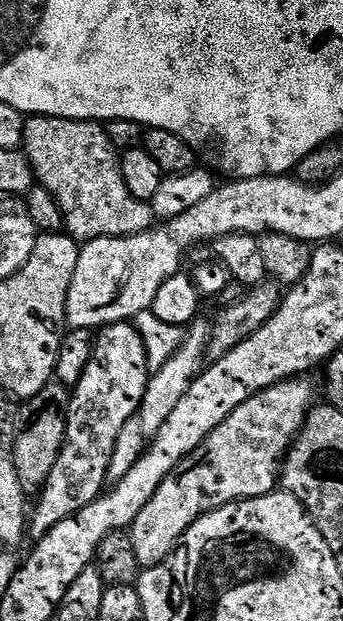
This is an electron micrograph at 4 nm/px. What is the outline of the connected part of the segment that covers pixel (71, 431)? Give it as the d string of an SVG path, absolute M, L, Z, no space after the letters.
M132 322L108 323L96 332L93 344L93 356L87 361L87 369L83 369L83 377L71 388L69 408L65 411L65 440L59 449L54 468L47 477L44 487L36 496L37 508L32 508L31 518L27 523L30 536L40 537L48 533L59 521L79 513L91 501L103 494L109 477L109 462L115 449L115 440L127 421L131 421L141 410L141 402L147 393L150 371L148 369L147 349L144 348L143 337Z

